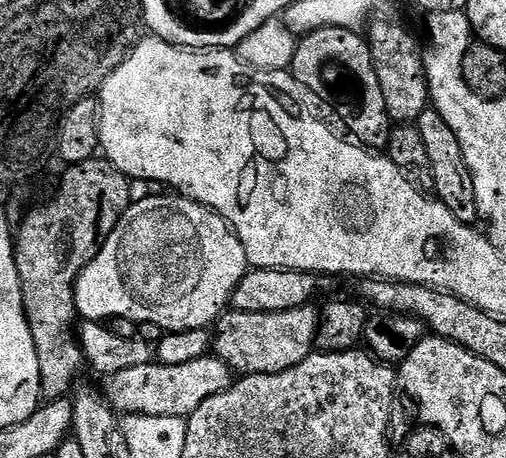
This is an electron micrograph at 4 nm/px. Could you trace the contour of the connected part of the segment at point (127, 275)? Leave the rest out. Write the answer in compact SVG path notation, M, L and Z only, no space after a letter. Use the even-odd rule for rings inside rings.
M183 196L168 197L172 198L133 201L92 263L76 277L76 310L81 319L103 323L109 318L128 317L137 324L154 324L160 332L179 332L211 327L225 313L234 288L250 269L246 248L227 220L209 206Z

